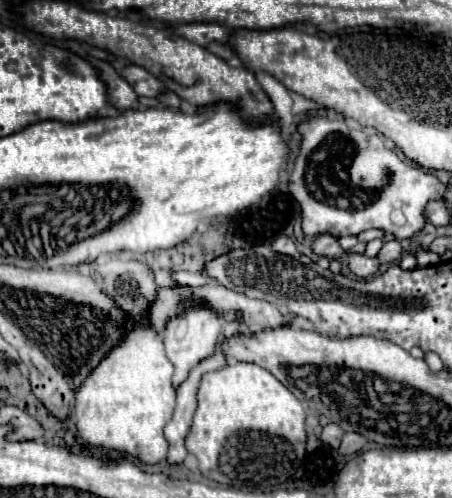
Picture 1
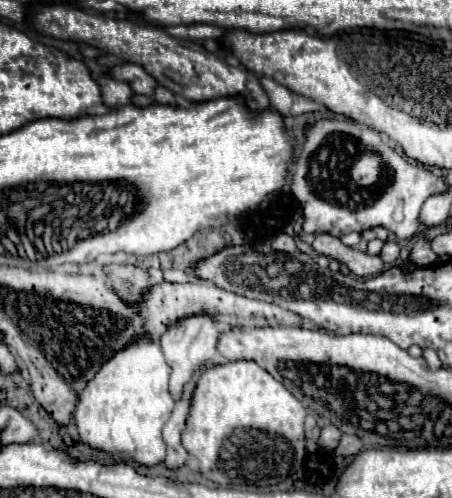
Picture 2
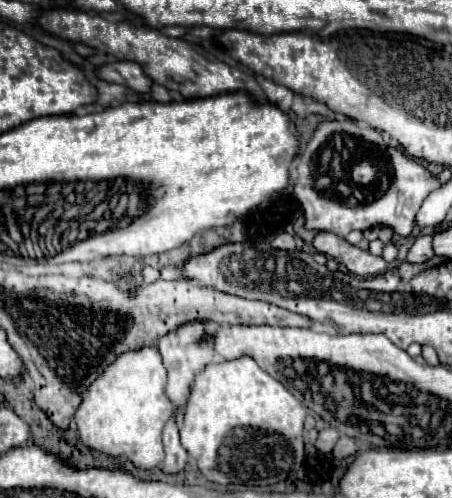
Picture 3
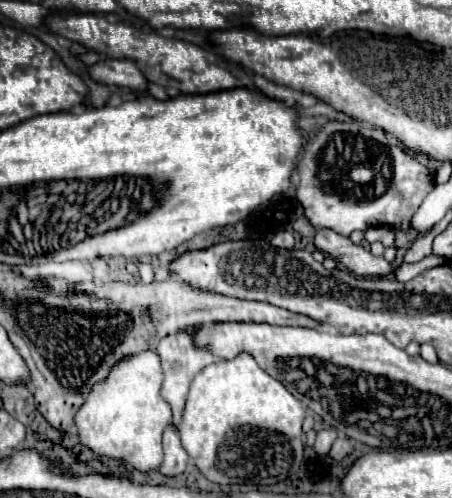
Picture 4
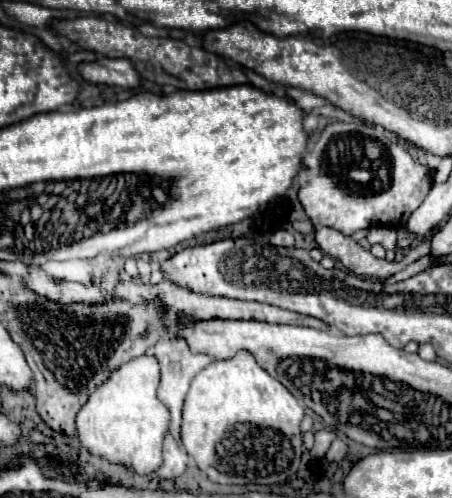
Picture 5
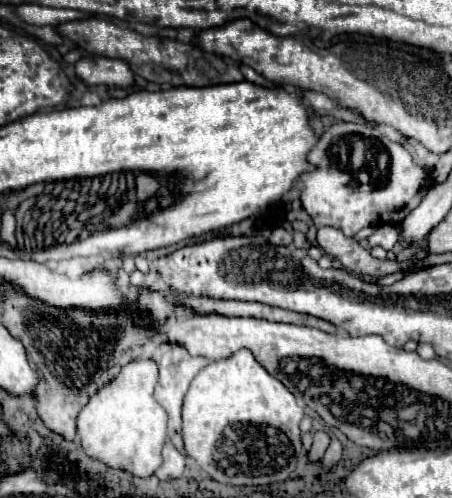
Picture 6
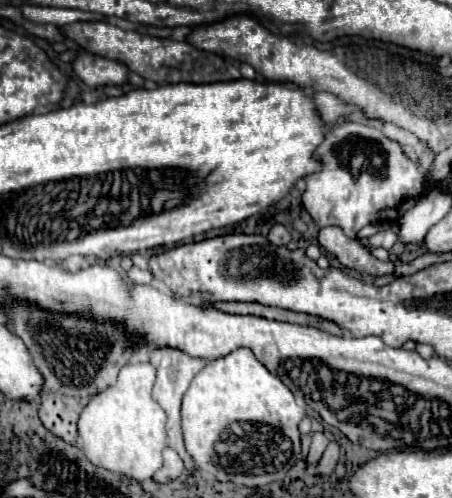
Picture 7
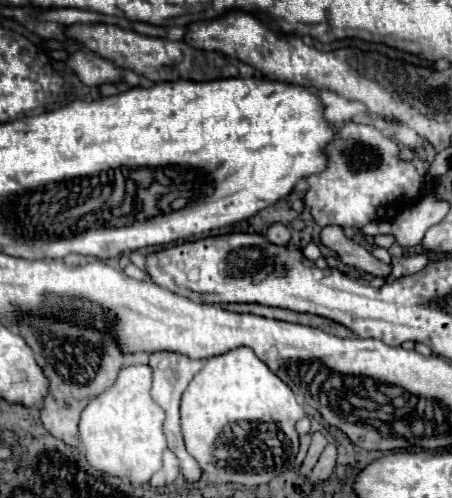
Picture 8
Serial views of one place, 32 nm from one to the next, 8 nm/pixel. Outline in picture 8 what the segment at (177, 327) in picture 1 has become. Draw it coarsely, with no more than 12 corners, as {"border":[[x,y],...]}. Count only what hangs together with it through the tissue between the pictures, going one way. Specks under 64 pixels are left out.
{"border":[[174,352],[148,358],[152,400],[166,412],[168,448],[186,482],[202,468],[186,452],[180,432],[180,396],[204,366]]}

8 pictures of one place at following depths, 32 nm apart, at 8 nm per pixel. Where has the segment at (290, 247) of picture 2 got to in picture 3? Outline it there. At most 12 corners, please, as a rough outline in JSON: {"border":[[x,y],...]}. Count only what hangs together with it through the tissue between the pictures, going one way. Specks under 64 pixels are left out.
{"border":[[280,232],[272,240],[274,248],[294,252],[294,236]]}

